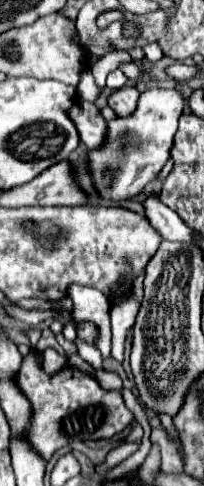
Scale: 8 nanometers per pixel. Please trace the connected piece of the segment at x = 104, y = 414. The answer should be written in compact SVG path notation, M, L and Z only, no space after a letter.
M28 354L24 360L22 360L22 368L20 368L20 374L18 374L18 386L22 388L24 396L32 402L32 408L34 408L34 416L32 416L32 426L28 430L28 440L32 442L32 446L36 448L36 452L50 460L50 456L62 448L62 446L68 446L70 442L76 442L76 440L110 440L118 434L122 434L132 422L134 422L134 414L130 418L130 410L126 408L124 400L122 400L122 394L120 390L104 390L94 376L74 368L74 366L68 366L68 368L62 368L60 372L48 376L42 368L38 368L36 360L32 354Z

